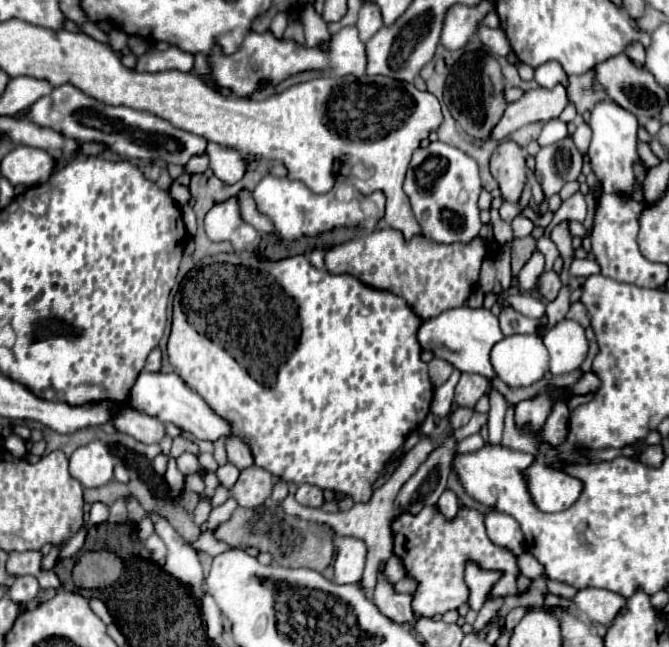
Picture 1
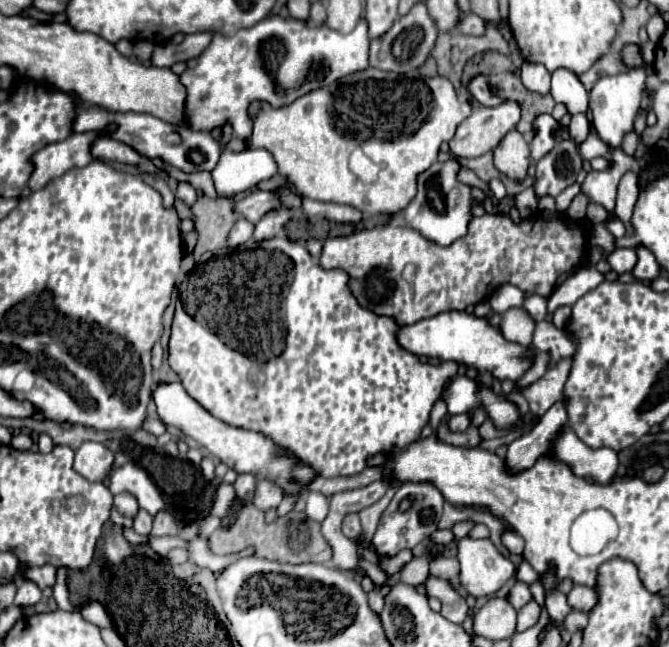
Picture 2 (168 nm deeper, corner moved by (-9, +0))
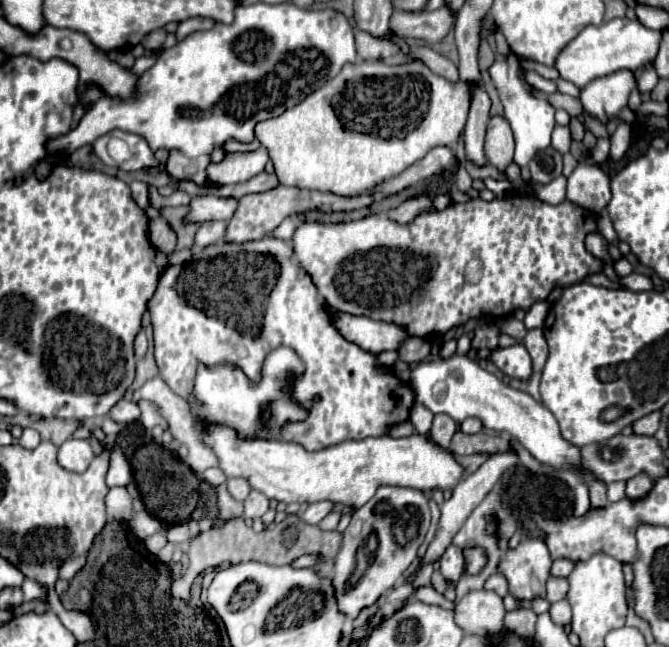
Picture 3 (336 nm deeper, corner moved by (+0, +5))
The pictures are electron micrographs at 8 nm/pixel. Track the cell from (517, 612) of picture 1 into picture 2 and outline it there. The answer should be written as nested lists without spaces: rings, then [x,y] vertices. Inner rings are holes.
[[[517,580],[515,586],[509,590],[509,596],[507,596],[507,598],[509,598],[509,602],[513,604],[513,608],[519,610],[519,608],[521,608],[523,604],[527,604],[533,596],[531,596],[531,592],[529,592],[529,586],[527,586],[525,582],[519,582],[519,580]]]

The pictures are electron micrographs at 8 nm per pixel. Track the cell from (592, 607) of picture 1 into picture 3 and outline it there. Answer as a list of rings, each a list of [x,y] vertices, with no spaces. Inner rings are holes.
[[[550,577],[548,579],[548,595],[546,599],[550,603],[556,603],[560,599],[566,599],[568,595],[568,581],[564,577]]]

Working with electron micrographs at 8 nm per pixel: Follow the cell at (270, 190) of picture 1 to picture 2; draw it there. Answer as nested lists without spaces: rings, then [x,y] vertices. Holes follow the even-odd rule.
[[[253,190],[249,196],[245,196],[243,200],[237,200],[233,210],[237,210],[237,214],[241,214],[243,218],[247,218],[249,222],[259,222],[261,216],[273,208],[279,206],[279,198],[275,192],[261,192],[261,190]]]

